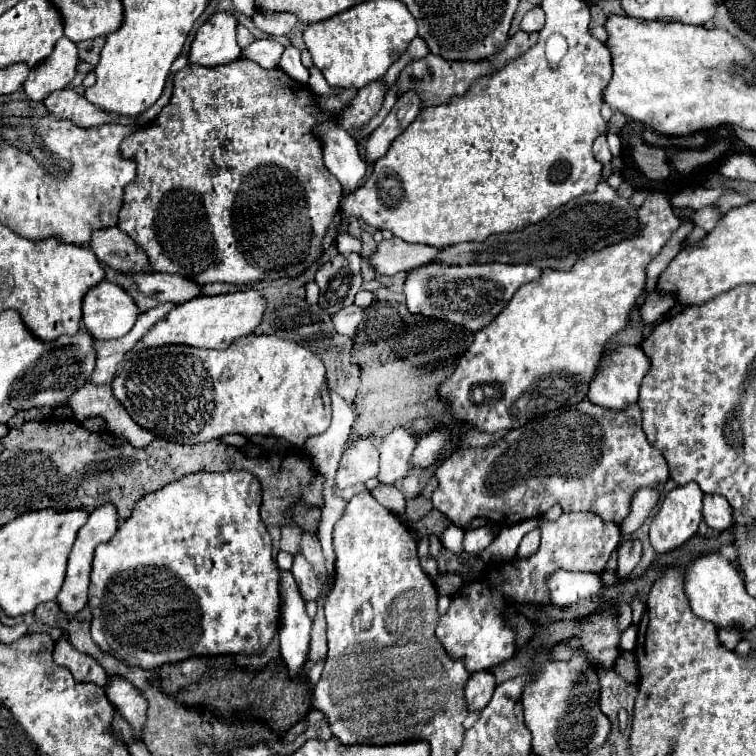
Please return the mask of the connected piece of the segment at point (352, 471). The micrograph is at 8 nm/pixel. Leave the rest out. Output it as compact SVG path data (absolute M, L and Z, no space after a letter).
M362 439L344 451L336 475L336 487L344 489L358 483L366 483L378 475L378 469L380 469L378 441Z

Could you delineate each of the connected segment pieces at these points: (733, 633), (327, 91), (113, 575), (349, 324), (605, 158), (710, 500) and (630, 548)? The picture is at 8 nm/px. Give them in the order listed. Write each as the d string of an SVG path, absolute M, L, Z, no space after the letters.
M722 629L722 631L718 631L718 639L722 641L722 645L726 645L726 649L736 649L736 645L738 645L738 641L740 641L740 631L736 631L736 629Z
M316 67L310 69L310 81L308 81L308 85L310 85L310 89L312 89L316 95L324 95L324 97L328 97L328 95L336 95L336 93L340 93L340 89L330 89L330 87L328 87L326 79L320 75L320 71L318 71Z
M234 471L234 473L194 473L194 475L186 475L186 477L170 483L170 485L166 485L166 487L162 487L162 489L150 491L150 493L146 493L144 497L140 497L140 499L136 501L136 505L134 505L134 511L132 511L130 519L124 521L124 523L118 527L118 531L116 531L116 535L112 537L112 541L106 541L106 543L98 545L98 547L96 547L96 553L94 553L94 579L92 579L92 583L90 583L90 603L88 603L88 607L90 607L90 611L92 611L92 627L90 627L90 629L92 629L92 639L94 639L94 643L96 643L104 653L110 653L110 655L114 655L116 659L120 659L122 663L126 663L126 665L130 665L130 667L140 667L140 669L156 669L156 667L160 667L160 665L164 665L164 663L178 663L178 661L184 661L184 659L190 659L190 657L202 657L202 655L262 655L262 653L266 651L266 647L270 645L274 633L278 631L278 619L280 619L280 605L282 605L282 601L280 601L280 569L278 569L278 565L276 565L276 561L274 561L274 557L272 557L272 539L270 539L268 529L266 529L266 525L262 523L260 513L258 513L260 503L262 503L262 487L258 485L258 481L254 481L254 477L250 477L248 473L238 473L238 471Z
M350 305L350 307L344 307L338 313L334 313L332 323L334 323L336 333L352 337L356 333L356 327L362 321L362 317L364 317L364 309L360 309L358 305Z
M600 135L594 143L594 155L600 163L608 163L612 159L610 155L610 149L608 149L608 143L606 143L606 135Z
M704 495L702 517L708 527L712 527L716 531L724 531L732 523L730 503L722 495Z
M620 545L618 547L618 567L616 575L620 581L626 581L634 567L640 563L642 557L642 545Z

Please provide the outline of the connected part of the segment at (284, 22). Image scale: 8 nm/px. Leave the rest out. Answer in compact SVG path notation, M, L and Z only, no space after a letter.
M256 11L254 13L254 23L258 29L262 29L268 35L288 35L290 29L296 25L296 15L294 13L276 13L276 11Z

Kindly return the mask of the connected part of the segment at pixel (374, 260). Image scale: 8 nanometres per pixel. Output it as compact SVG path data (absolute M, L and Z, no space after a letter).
M392 237L392 241L384 239L382 243L378 243L376 251L366 257L366 261L380 275L396 275L400 271L408 271L412 267L428 263L434 253L438 253L438 249L406 243L398 237Z

